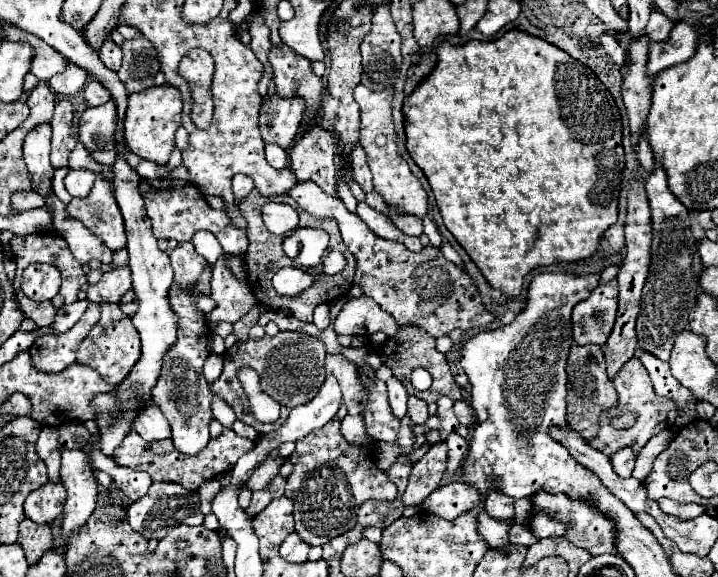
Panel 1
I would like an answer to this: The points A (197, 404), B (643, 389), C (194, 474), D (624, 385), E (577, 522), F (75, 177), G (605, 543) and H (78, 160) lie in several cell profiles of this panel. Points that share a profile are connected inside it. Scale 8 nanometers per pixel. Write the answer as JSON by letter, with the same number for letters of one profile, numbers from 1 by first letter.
{"A":1,"B":2,"C":3,"D":2,"E":4,"F":5,"G":4,"H":6}

